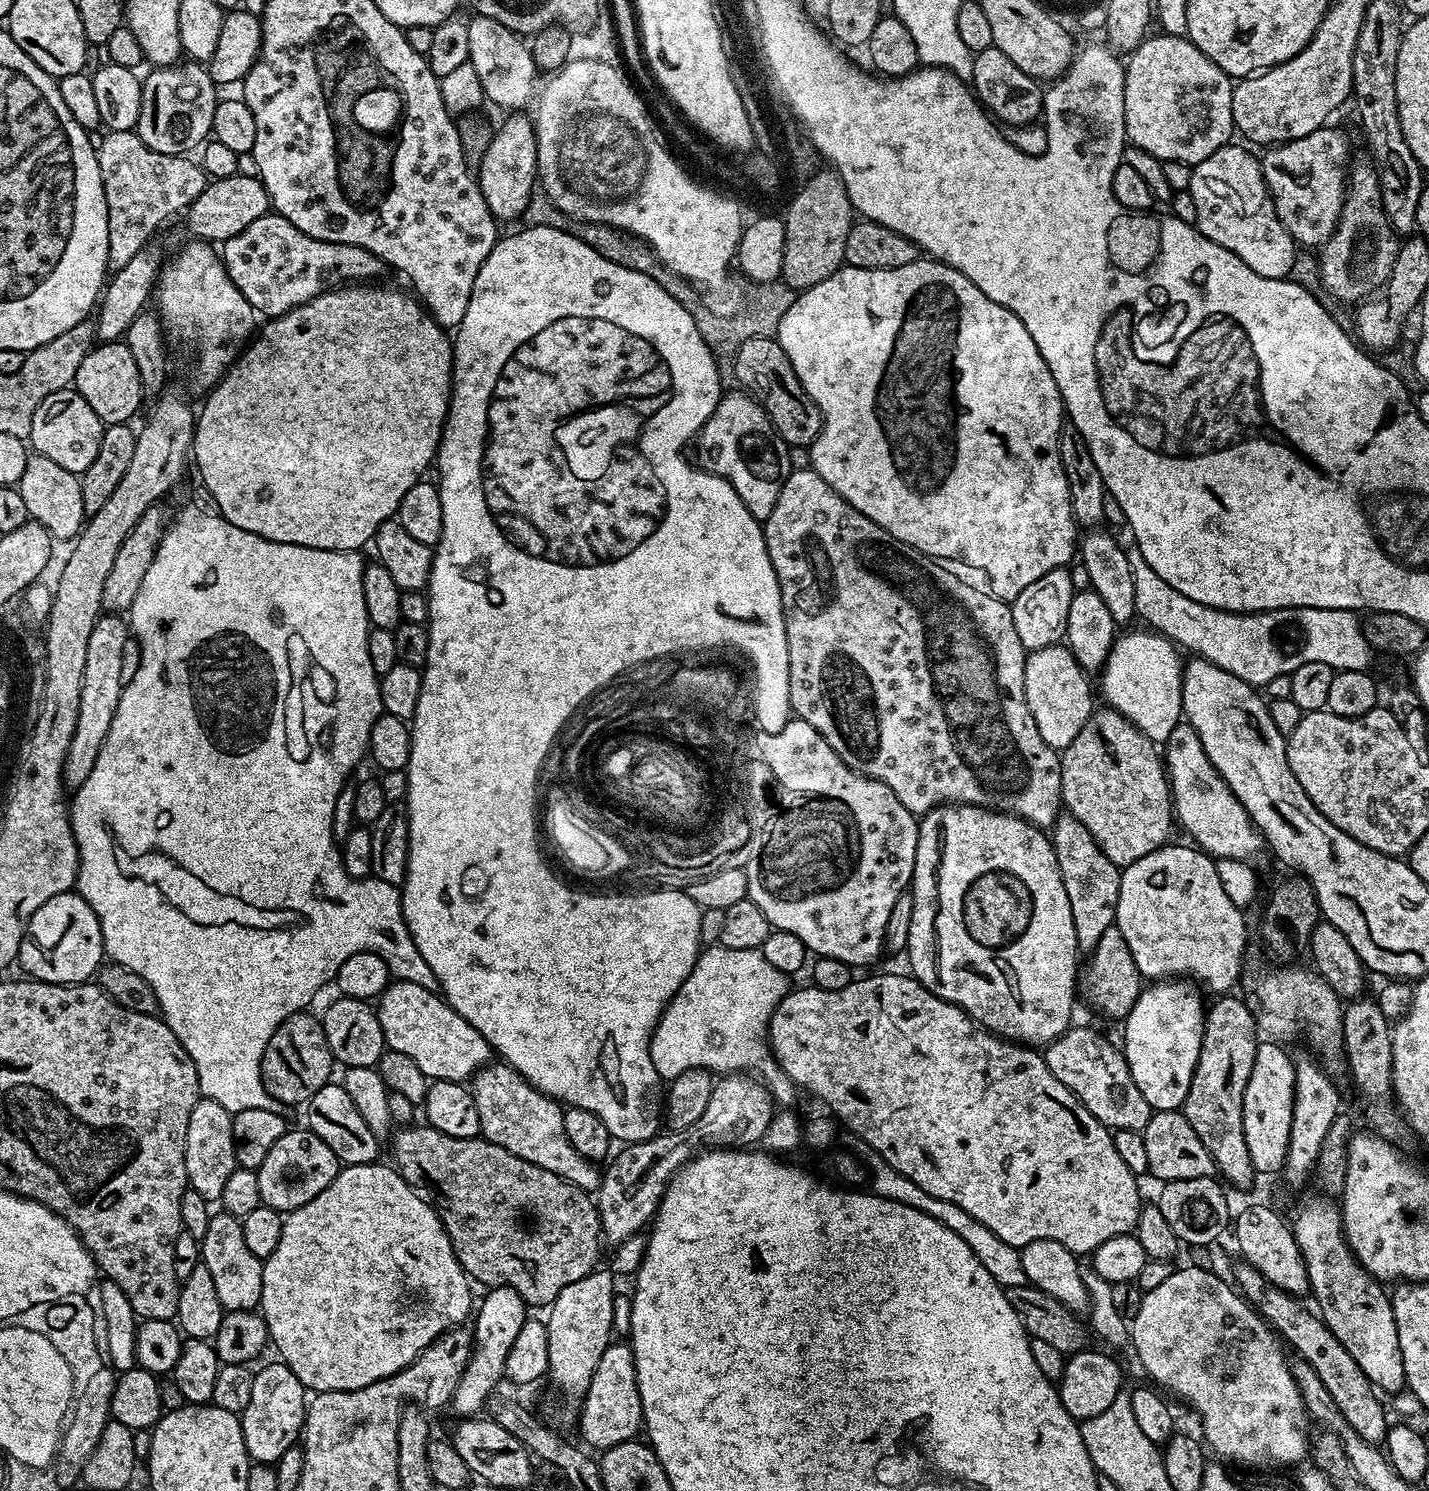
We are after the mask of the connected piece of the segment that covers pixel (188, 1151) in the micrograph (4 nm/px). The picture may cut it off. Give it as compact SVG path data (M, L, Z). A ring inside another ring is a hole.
M207 1098L200 1099L194 1110L190 1110L190 1126L186 1126L184 1147L188 1187L202 1194L202 1198L209 1202L219 1201L226 1181L238 1167L232 1118L233 1113L228 1112L226 1106L218 1106L218 1102Z

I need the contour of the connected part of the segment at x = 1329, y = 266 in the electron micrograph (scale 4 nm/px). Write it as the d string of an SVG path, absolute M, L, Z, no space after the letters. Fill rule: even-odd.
M1365 162L1351 169L1346 176L1346 191L1340 216L1332 236L1325 240L1320 252L1320 280L1328 292L1340 300L1360 302L1371 288L1383 289L1390 278L1398 247L1397 233L1392 231L1380 201L1380 183L1375 167Z

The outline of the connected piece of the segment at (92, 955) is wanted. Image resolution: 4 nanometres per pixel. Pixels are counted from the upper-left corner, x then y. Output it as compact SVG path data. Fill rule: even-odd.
M73 890L58 894L42 906L38 906L34 918L30 918L28 923L28 931L24 933L24 941L20 943L18 964L28 971L25 973L31 979L47 984L83 984L91 981L99 973L105 960L104 939L98 918L94 910L90 910L88 903L80 897L79 892Z

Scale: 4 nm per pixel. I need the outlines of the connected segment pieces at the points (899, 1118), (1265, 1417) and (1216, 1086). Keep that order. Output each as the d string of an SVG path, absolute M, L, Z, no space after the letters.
M908 974L868 976L865 980L856 978L852 983L842 986L842 990L807 987L793 987L768 1021L768 1042L772 1055L785 1074L795 1082L797 1089L804 1091L805 1088L806 1091L813 1092L829 1108L825 1109L843 1127L845 1124L853 1132L856 1140L866 1142L875 1152L882 1154L882 1158L886 1158L886 1162L894 1166L898 1174L910 1178L910 1182L926 1190L926 1194L942 1198L946 1202L954 1202L954 1206L962 1206L962 1210L966 1210L970 1218L978 1218L978 1222L994 1230L994 1234L998 1234L1002 1242L1010 1242L1010 1246L1019 1249L1030 1242L1053 1240L1062 1242L1062 1246L1066 1246L1066 1250L1071 1252L1091 1254L1098 1246L1102 1246L1102 1242L1110 1238L1135 1233L1142 1207L1140 1188L1136 1185L1139 1184L1138 1178L1126 1167L1126 1162L1118 1158L1118 1150L1114 1150L1112 1132L1101 1125L1079 1098L1050 1072L1039 1051L981 1028L961 1008L938 998L929 988L922 987Z
M1176 1268L1166 1282L1143 1293L1138 1314L1130 1322L1131 1347L1136 1347L1136 1356L1148 1371L1153 1385L1192 1404L1193 1410L1200 1415L1203 1443L1209 1449L1212 1447L1221 1461L1233 1460L1252 1468L1248 1470L1276 1470L1281 1467L1279 1464L1296 1464L1310 1452L1310 1436L1304 1433L1310 1417L1304 1411L1302 1394L1292 1377L1289 1357L1284 1357L1285 1349L1264 1317L1229 1281L1228 1285L1214 1273L1197 1268Z
M1224 994L1213 1000L1216 1001L1210 1004L1204 1017L1204 1037L1198 1064L1182 1111L1213 1158L1217 1173L1229 1185L1232 1183L1236 1188L1248 1188L1257 1170L1250 1162L1250 1152L1246 1150L1246 1134L1242 1130L1242 1098L1254 1066L1258 1024L1253 1009L1249 1005L1247 1008L1236 994Z

